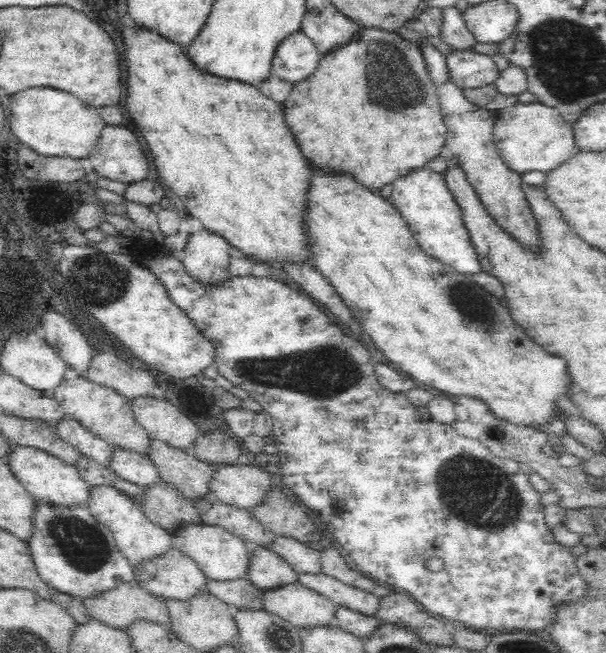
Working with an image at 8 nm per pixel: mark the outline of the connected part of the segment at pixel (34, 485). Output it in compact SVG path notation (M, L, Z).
M10 443L6 457L14 476L32 497L38 497L50 503L67 505L87 502L90 486L80 476L75 464L68 463L38 447L18 443Z

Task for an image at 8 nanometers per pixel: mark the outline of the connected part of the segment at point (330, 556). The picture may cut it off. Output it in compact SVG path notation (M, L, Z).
M328 546L321 552L321 571L322 573L333 576L341 580L344 584L349 584L354 588L365 590L376 594L376 596L384 596L390 592L385 584L378 583L373 579L368 578L362 572L348 567L348 564L340 554L338 548Z

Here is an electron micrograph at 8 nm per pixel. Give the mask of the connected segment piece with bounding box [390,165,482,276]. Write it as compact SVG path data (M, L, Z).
M422 165L398 175L392 182L392 204L408 222L416 242L421 249L440 260L443 264L452 266L459 274L472 276L480 273L482 268L472 244L469 232L465 227L462 209L446 185L444 174L438 174Z

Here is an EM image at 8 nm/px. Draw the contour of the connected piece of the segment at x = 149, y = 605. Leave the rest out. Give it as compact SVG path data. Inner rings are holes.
M137 581L120 583L114 588L95 594L94 596L82 597L83 605L92 619L98 619L112 628L124 629L135 620L144 619L157 622L169 627L169 612L163 598L155 597L146 592Z

